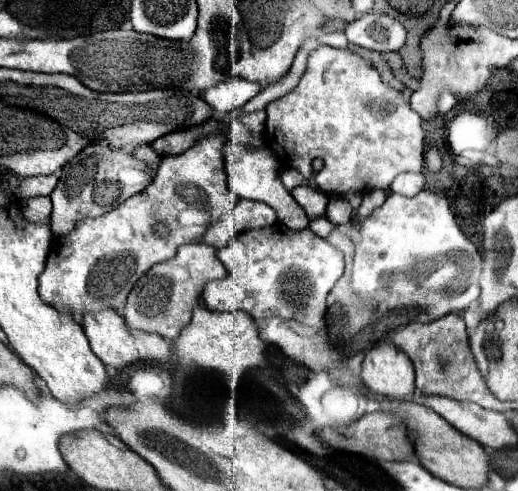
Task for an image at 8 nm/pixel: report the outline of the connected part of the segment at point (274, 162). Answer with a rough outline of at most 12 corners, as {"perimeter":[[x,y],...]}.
{"perimeter":[[234,138],[224,144],[228,186],[238,198],[266,202],[292,230],[306,212],[284,188],[270,148]]}

